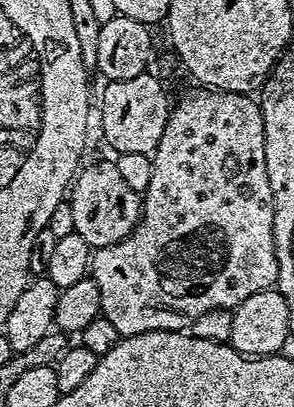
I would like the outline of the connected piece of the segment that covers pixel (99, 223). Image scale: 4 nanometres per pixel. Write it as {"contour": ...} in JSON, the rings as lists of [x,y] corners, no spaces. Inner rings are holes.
{"contour":[[[114,161],[95,162],[92,166],[84,165],[76,173],[69,187],[69,201],[73,208],[75,233],[93,248],[117,244],[139,222],[141,196],[125,184],[121,172],[117,172]]]}

